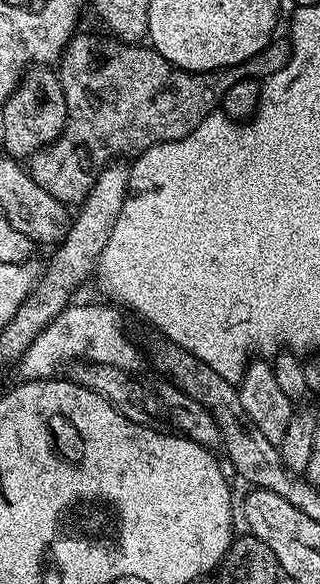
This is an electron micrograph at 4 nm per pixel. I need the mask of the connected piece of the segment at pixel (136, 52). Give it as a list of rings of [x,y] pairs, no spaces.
[[[82,33],[76,34],[68,39],[57,59],[57,74],[67,106],[67,126],[54,143],[31,156],[29,170],[33,181],[37,181],[45,193],[57,197],[60,203],[78,205],[83,202],[89,189],[93,189],[93,181],[107,164],[116,162],[120,157],[127,157],[123,155],[130,156],[158,143],[168,143],[193,133],[193,129],[197,129],[197,125],[201,125],[201,121],[205,121],[205,117],[212,115],[222,104],[225,89],[229,85],[242,79],[268,79],[290,60],[290,46],[286,42],[272,41],[265,49],[261,49],[261,53],[249,57],[249,61],[228,67],[226,71],[183,71],[165,61],[165,57],[161,57],[161,53],[157,53],[150,45],[119,45],[116,50],[103,47],[98,59],[91,52],[90,41]]]

